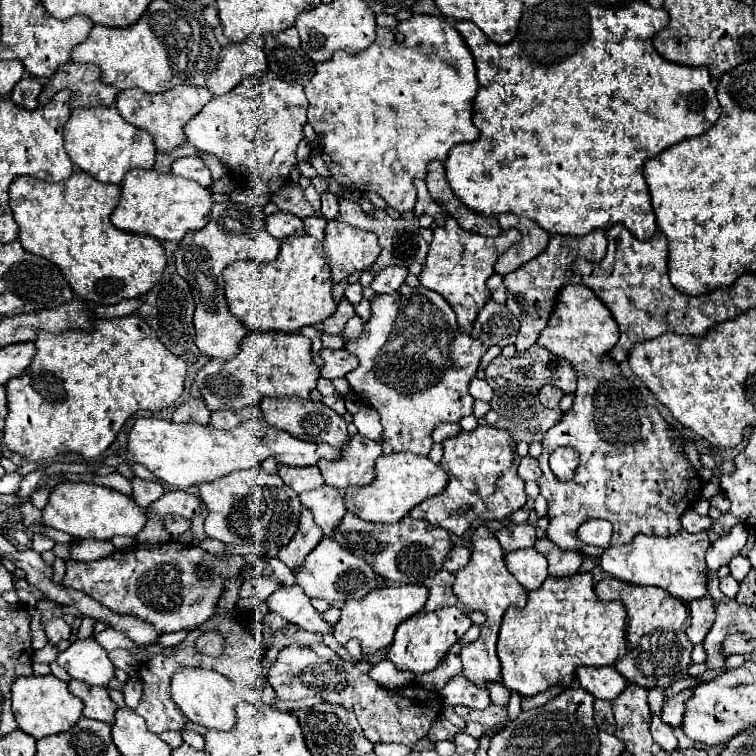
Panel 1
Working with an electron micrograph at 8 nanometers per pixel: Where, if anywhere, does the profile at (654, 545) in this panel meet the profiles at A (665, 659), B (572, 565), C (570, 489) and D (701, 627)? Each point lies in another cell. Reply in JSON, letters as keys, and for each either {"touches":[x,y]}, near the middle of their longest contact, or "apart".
{"A":{"touches":[649,585]},"B":"apart","C":{"touches":[646,535]},"D":{"touches":[696,599]}}

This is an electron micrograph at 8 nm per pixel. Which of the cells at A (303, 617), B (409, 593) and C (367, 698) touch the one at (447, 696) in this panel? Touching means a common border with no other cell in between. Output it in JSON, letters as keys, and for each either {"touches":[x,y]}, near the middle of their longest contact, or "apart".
{"A":"apart","B":"apart","C":{"touches":[439,697]}}

